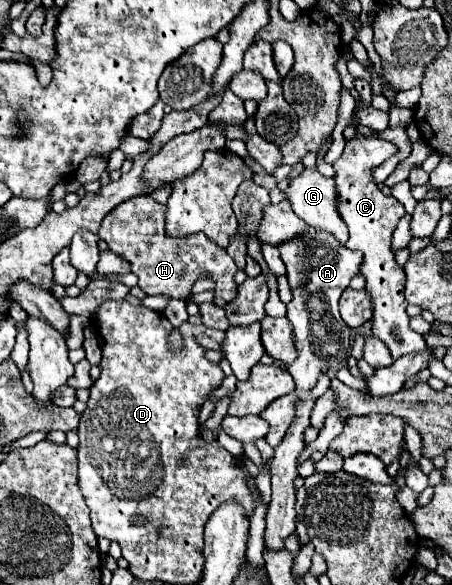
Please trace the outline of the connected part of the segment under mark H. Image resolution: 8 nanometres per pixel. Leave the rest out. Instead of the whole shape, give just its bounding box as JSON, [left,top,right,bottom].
[98,195,238,303]

